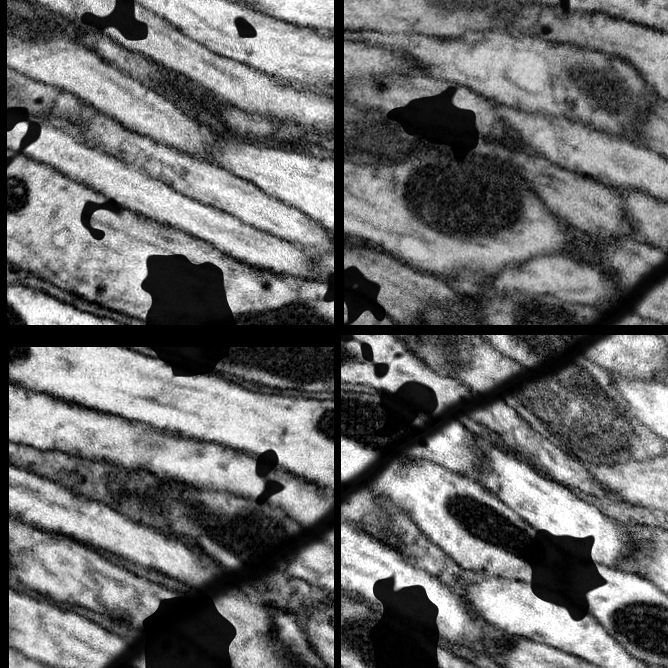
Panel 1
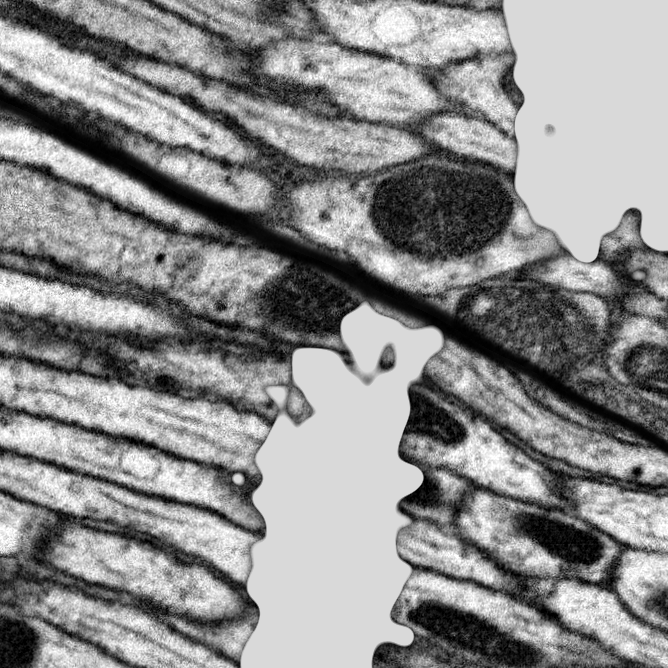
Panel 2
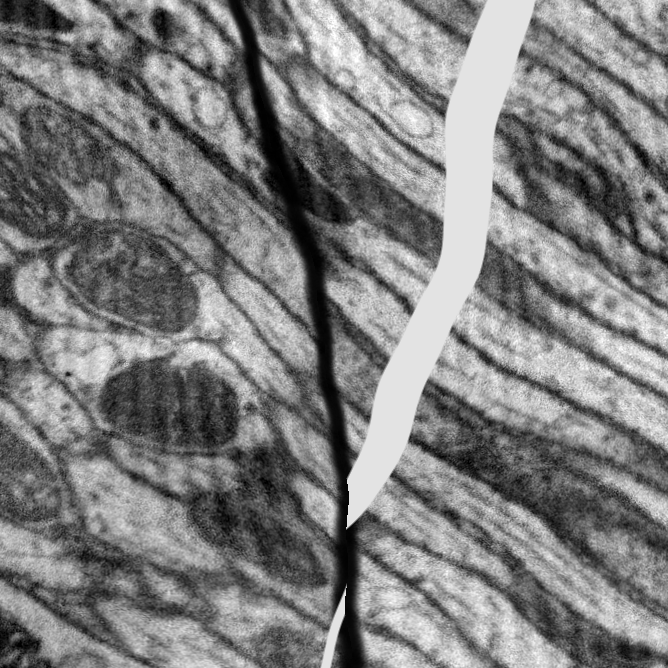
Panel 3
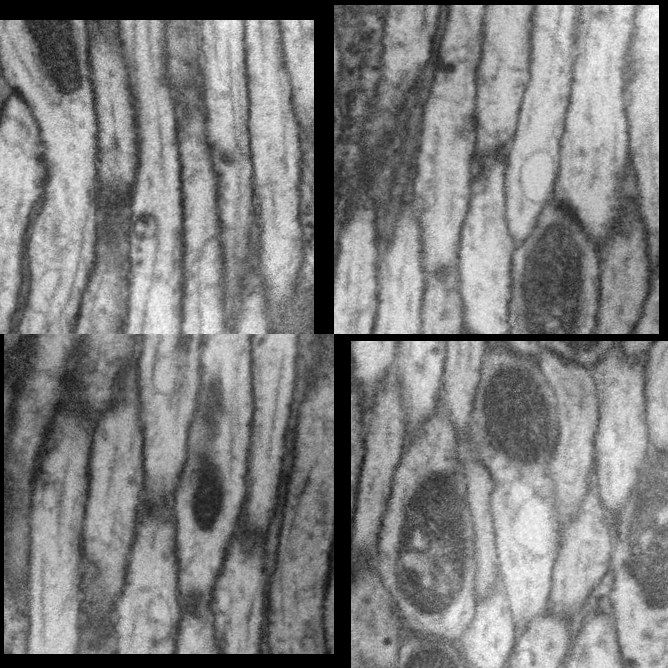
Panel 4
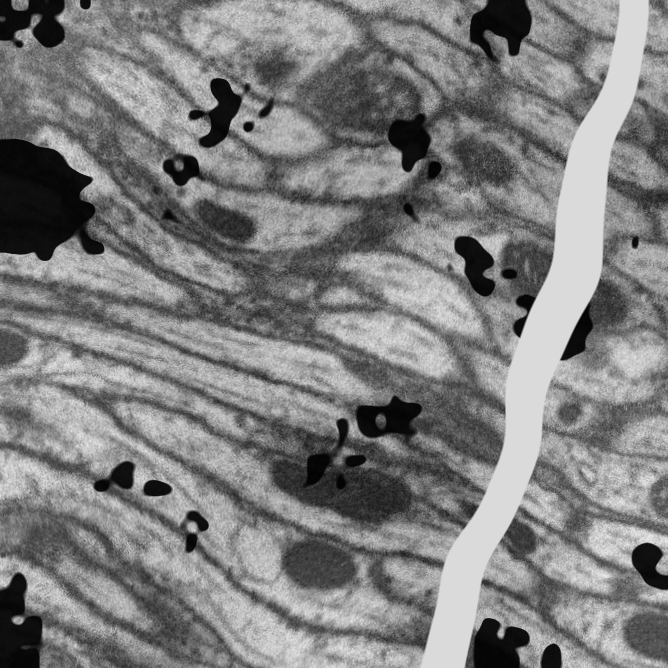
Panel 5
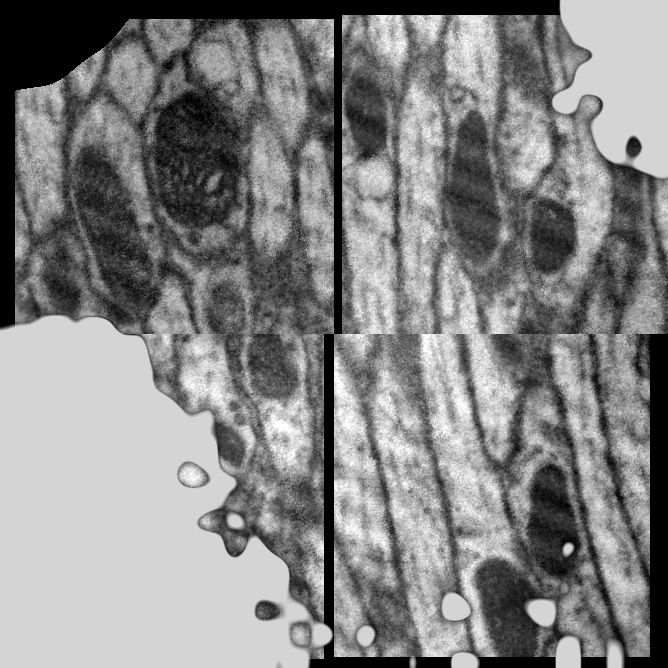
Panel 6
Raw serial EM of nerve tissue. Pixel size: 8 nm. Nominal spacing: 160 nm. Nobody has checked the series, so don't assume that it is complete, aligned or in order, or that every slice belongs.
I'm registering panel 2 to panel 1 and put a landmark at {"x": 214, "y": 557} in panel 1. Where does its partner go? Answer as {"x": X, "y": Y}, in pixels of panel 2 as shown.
{"x": 191, "y": 510}

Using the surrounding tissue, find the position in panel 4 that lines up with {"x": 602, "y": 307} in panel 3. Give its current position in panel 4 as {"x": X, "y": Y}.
{"x": 127, "y": 167}

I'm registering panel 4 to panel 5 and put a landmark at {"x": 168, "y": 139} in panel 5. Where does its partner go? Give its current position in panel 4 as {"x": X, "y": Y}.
{"x": 474, "y": 136}

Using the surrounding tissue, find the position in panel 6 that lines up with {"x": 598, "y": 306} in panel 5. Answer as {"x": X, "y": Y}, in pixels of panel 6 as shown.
{"x": 190, "y": 150}

